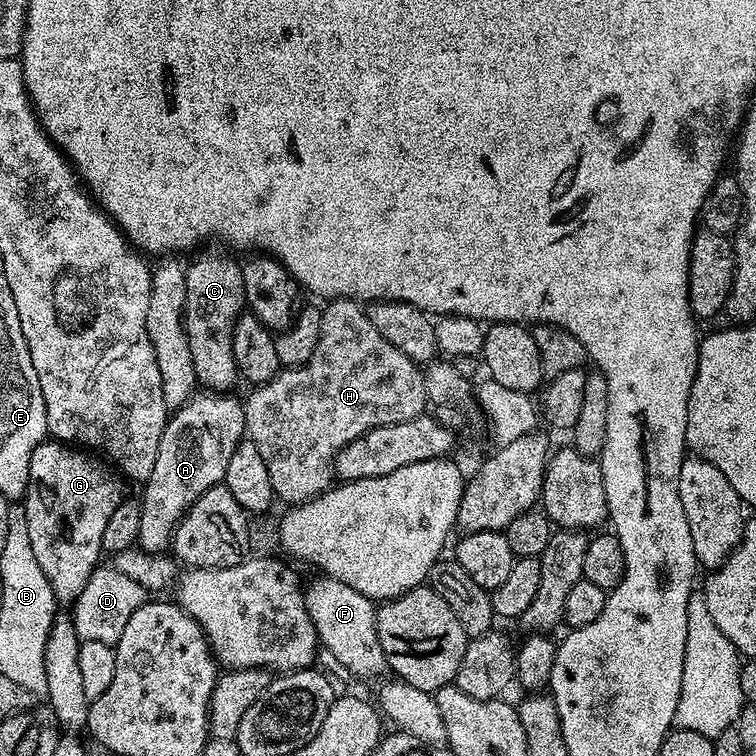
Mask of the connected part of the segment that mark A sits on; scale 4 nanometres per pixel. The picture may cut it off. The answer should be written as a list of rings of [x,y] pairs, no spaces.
[[[197,390],[182,407],[169,415],[168,424],[162,430],[162,442],[158,442],[158,458],[154,458],[154,470],[150,470],[150,478],[143,481],[144,496],[139,497],[138,546],[142,551],[163,553],[171,545],[176,523],[187,514],[189,506],[202,498],[206,490],[224,482],[226,466],[230,466],[230,454],[234,454],[246,436],[241,397],[228,395],[232,394],[224,390]]]

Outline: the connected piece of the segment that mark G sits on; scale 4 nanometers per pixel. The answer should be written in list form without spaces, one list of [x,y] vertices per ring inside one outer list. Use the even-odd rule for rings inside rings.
[[[63,442],[39,444],[30,458],[28,489],[22,501],[26,510],[26,527],[30,529],[30,546],[34,550],[34,558],[38,558],[38,566],[42,566],[42,574],[46,574],[46,582],[50,582],[50,590],[54,590],[54,598],[60,606],[68,606],[76,601],[91,575],[98,569],[106,522],[126,498],[126,492],[120,485],[121,477],[107,463],[104,465],[99,462],[104,463],[95,455]]]

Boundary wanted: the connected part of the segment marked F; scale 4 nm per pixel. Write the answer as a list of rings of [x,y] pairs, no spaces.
[[[321,575],[312,585],[307,585],[304,601],[310,614],[310,618],[316,627],[316,639],[321,645],[328,647],[328,652],[348,672],[356,676],[376,676],[380,671],[385,671],[386,661],[384,651],[378,642],[378,630],[376,629],[377,605],[367,600],[362,593],[338,582],[332,576]]]

